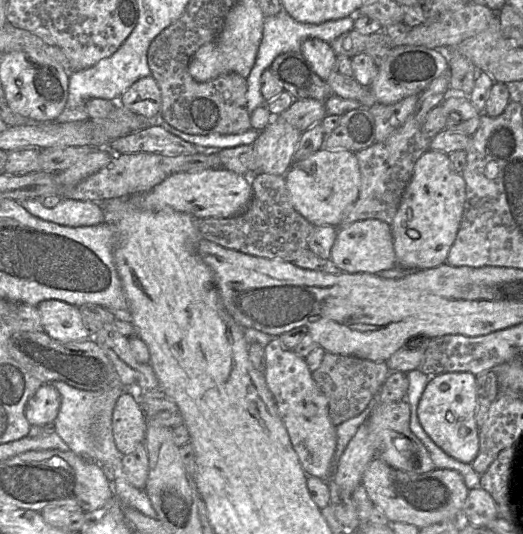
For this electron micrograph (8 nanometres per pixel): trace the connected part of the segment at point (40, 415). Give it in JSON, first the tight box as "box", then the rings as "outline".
{"box":[26,384,60,426],"outline":[[[43,384],[26,404],[27,421],[31,426],[43,426],[54,422],[59,412],[60,403],[60,394],[53,384]]]}

